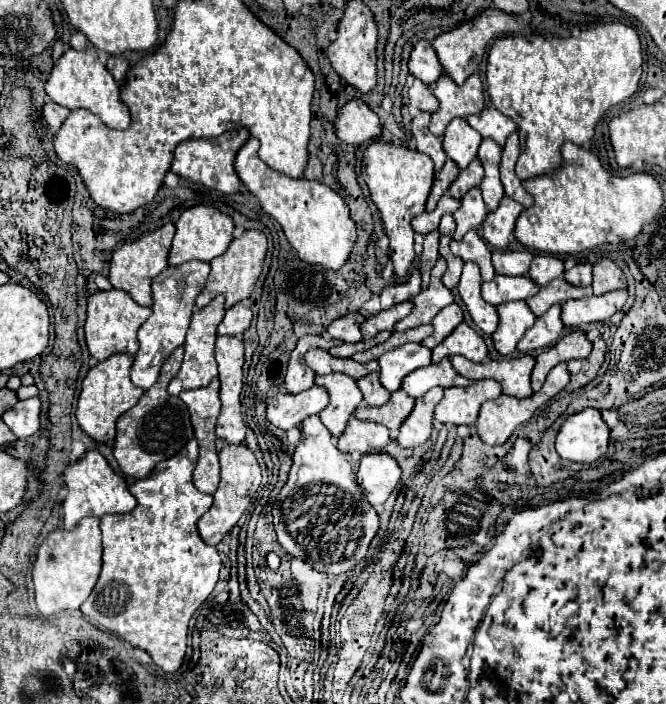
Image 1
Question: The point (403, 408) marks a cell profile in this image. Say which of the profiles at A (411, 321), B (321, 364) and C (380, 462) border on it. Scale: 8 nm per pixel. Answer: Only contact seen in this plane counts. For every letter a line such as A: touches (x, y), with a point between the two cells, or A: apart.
A: apart
B: apart
C: apart

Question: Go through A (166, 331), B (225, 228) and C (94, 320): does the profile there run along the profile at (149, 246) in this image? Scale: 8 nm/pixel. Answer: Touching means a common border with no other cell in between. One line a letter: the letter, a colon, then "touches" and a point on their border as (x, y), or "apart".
A: touches (151, 285)
B: touches (171, 244)
C: touches (131, 297)

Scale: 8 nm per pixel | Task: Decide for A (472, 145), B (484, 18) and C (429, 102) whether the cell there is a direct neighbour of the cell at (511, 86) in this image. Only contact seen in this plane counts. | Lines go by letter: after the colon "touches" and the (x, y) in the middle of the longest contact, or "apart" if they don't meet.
A: apart
B: touches (504, 35)
C: apart

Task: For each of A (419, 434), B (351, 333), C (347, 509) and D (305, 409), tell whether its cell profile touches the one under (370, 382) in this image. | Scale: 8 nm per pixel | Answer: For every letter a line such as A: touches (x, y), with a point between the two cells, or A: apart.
A: apart
B: apart
C: apart
D: apart

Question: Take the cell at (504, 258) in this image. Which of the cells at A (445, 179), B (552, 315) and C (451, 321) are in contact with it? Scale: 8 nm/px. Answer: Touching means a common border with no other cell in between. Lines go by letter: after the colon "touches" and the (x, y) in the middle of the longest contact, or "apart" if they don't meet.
A: apart
B: apart
C: apart

